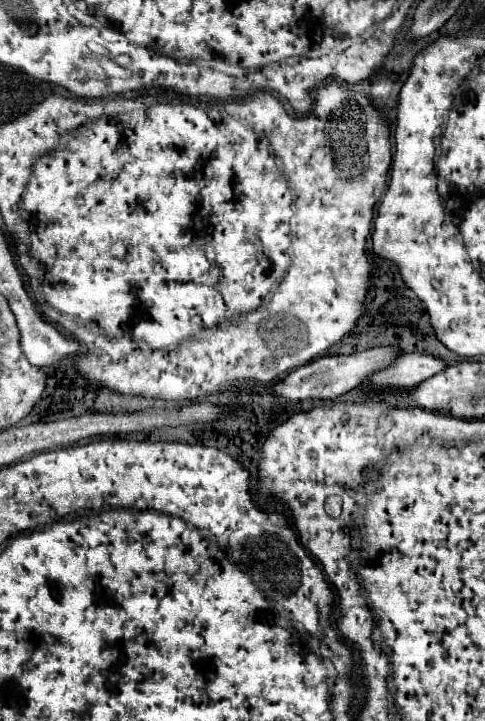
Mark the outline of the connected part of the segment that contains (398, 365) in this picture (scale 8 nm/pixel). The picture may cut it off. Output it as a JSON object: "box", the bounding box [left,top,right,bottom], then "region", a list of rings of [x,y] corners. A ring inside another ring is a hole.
{"box":[370,353,448,387],"region":[[[406,353],[406,355],[400,355],[390,369],[376,373],[370,381],[374,385],[412,387],[442,373],[446,367],[448,363],[440,357],[422,355],[422,353]]]}

